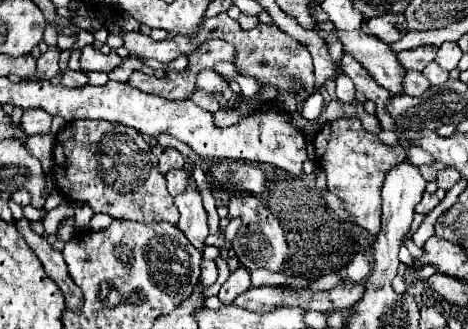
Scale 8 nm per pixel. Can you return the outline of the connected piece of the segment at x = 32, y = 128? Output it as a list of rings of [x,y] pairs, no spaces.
[[[26,109],[22,115],[22,127],[28,135],[46,135],[50,133],[52,117],[42,109]]]

